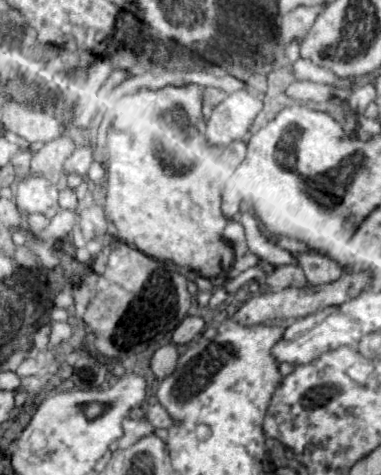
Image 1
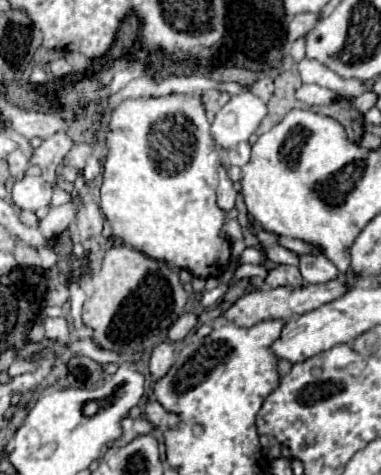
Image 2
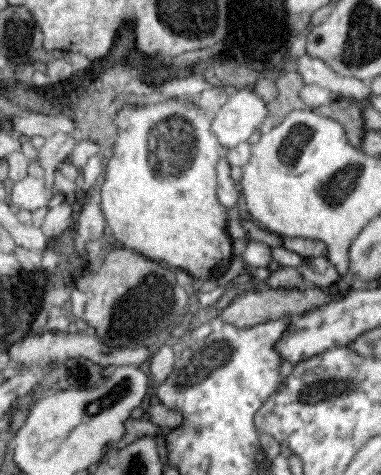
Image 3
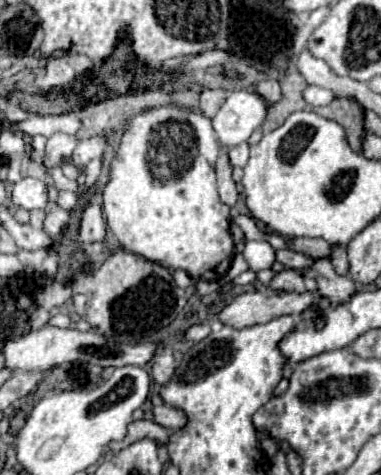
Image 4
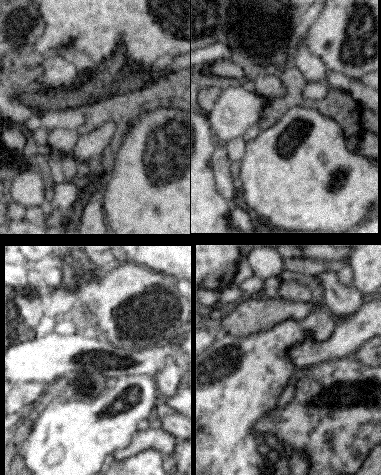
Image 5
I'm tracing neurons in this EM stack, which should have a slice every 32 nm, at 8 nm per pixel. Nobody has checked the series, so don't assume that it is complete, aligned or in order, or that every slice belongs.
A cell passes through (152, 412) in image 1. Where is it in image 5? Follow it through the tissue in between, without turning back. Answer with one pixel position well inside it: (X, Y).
(182, 428)

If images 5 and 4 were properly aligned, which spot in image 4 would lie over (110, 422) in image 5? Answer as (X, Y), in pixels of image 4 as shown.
(106, 414)

